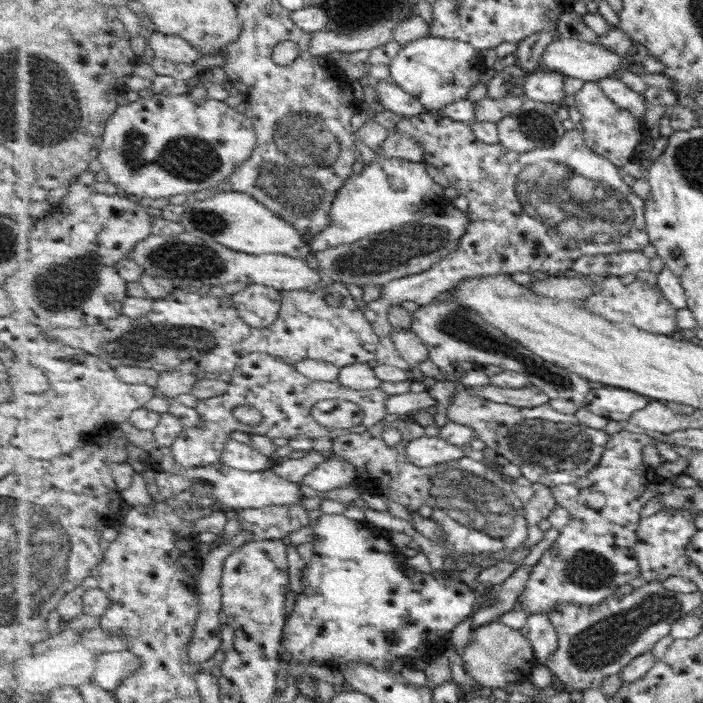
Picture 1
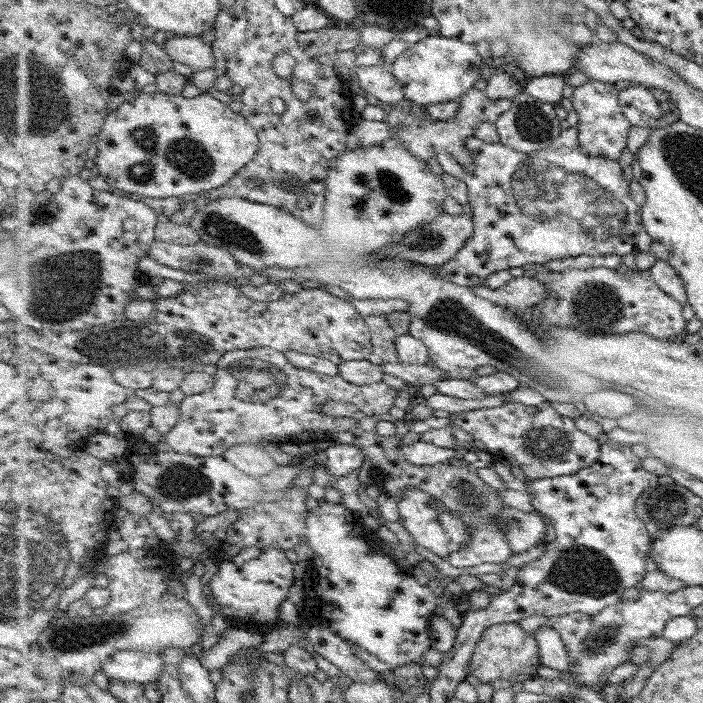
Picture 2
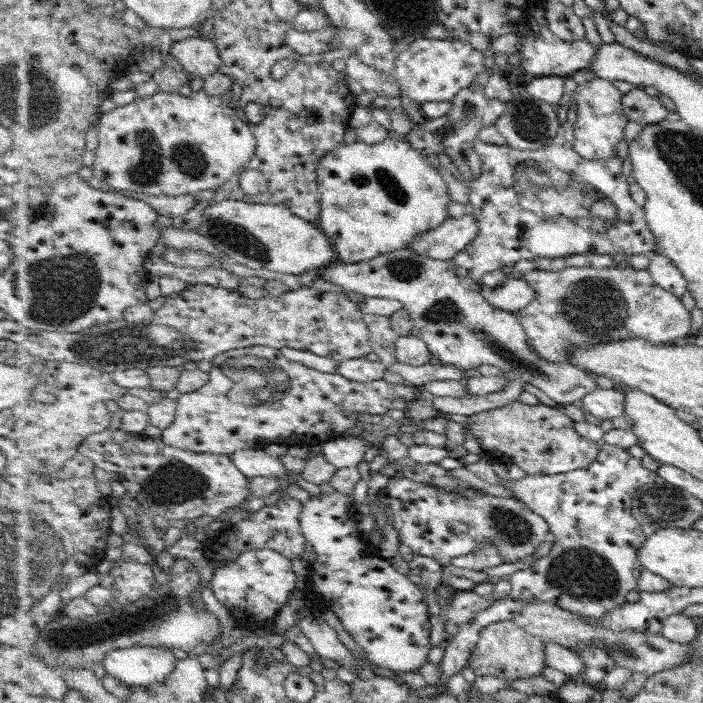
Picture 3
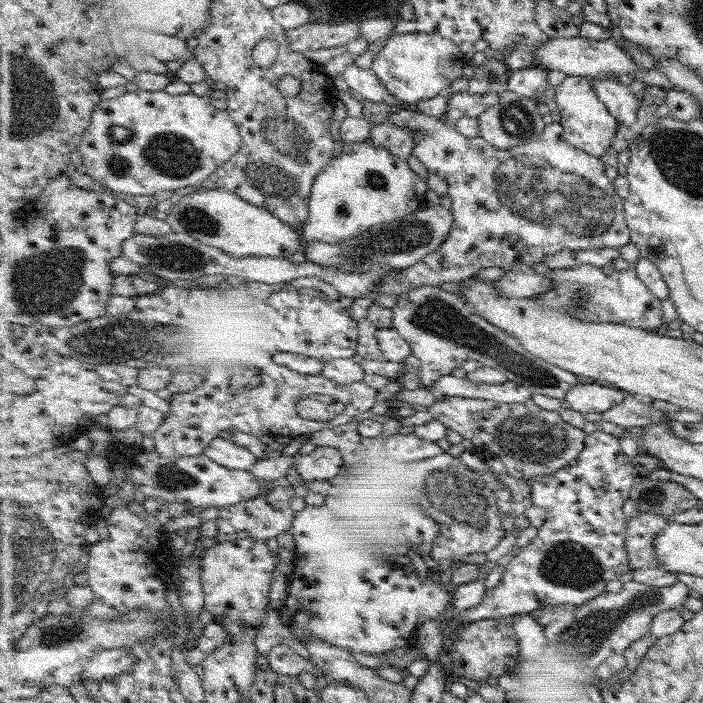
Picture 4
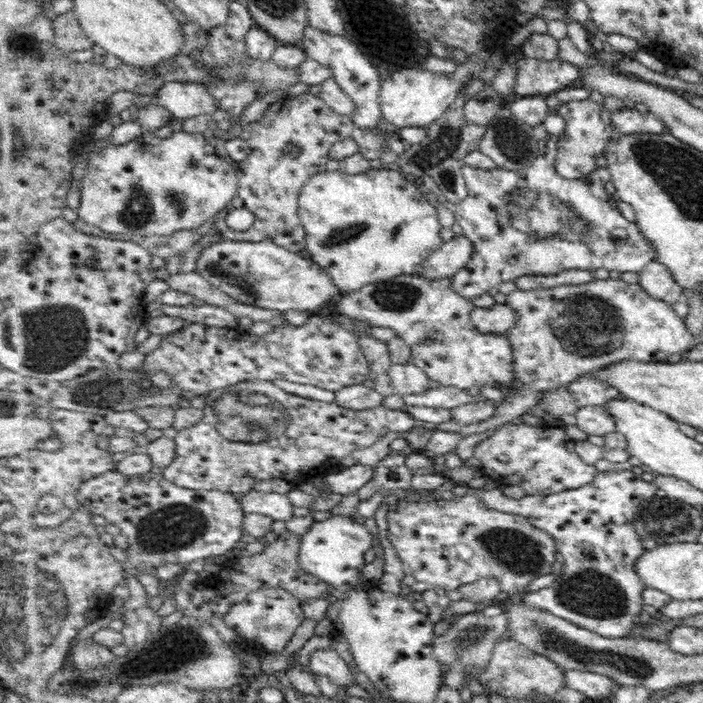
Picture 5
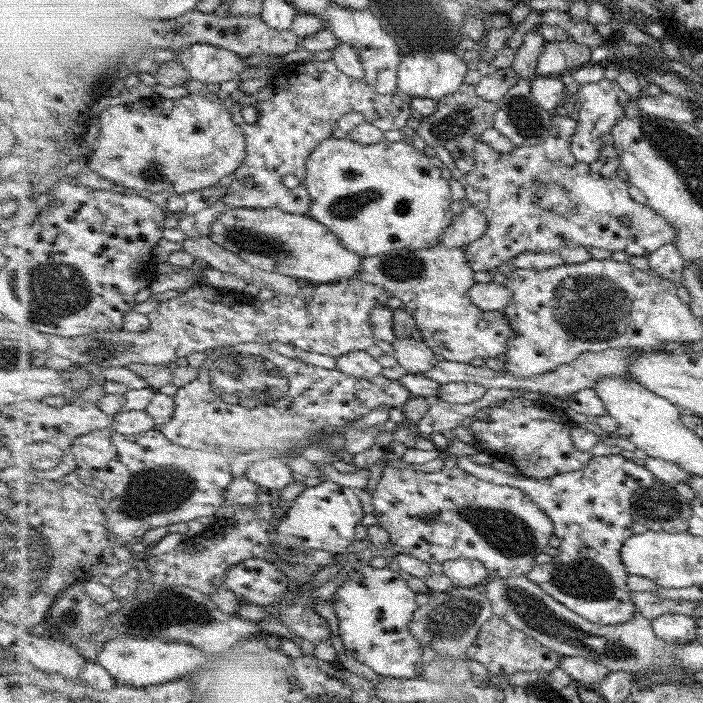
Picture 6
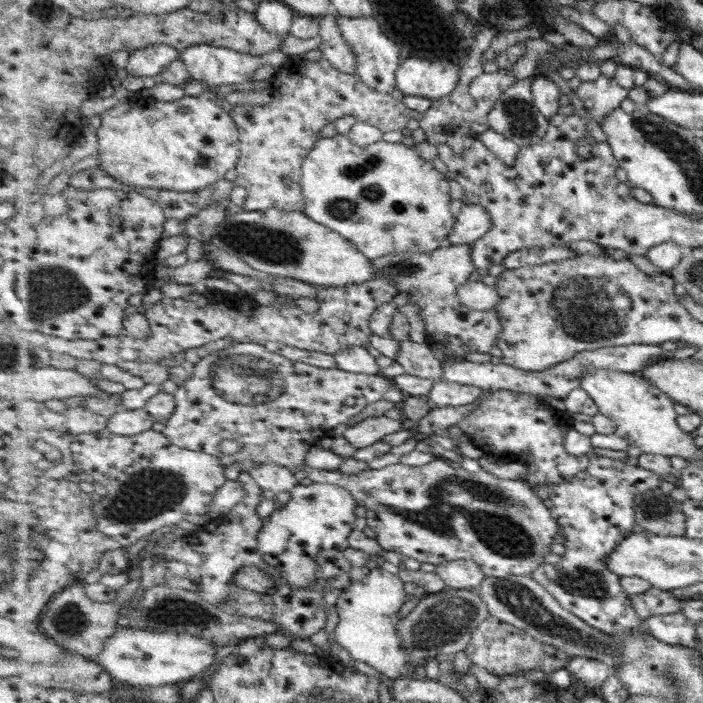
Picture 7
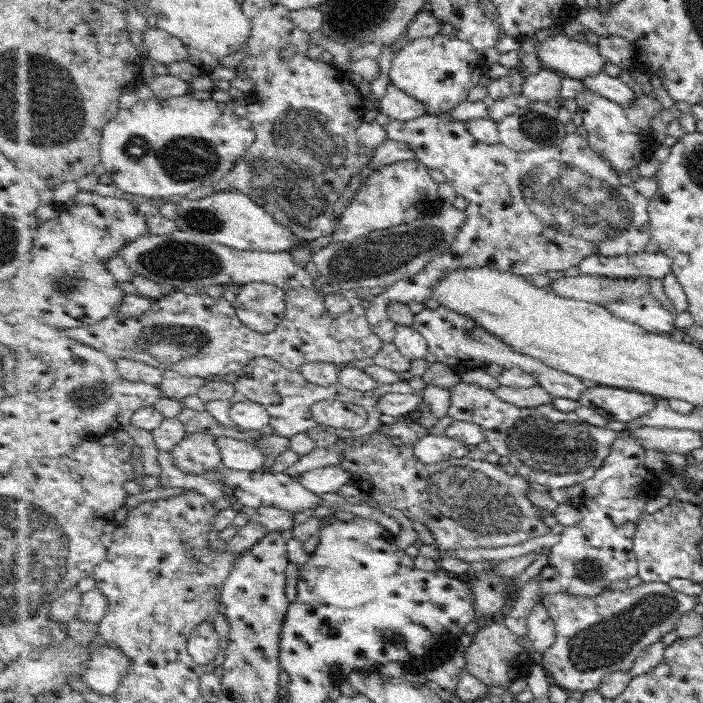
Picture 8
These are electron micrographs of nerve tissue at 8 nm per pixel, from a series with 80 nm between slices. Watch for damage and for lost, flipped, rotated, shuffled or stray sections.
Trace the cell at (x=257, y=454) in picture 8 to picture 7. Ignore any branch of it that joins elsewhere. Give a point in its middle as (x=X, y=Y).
(x=272, y=476)

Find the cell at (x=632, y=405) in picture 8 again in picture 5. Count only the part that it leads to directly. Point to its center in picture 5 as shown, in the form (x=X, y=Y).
(x=597, y=422)

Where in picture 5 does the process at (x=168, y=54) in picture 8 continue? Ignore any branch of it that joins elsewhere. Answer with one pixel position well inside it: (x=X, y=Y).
(x=185, y=100)

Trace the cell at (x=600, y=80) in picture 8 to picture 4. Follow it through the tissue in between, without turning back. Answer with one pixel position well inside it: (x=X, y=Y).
(x=619, y=98)

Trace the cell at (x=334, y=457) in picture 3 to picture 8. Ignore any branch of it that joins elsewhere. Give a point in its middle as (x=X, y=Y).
(x=327, y=480)

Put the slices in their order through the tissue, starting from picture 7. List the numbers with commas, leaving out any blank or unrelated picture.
7, 6, 5, 3, 2, 4, 1, 8

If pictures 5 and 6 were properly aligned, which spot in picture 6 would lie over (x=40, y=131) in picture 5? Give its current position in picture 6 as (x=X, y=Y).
(x=57, y=84)

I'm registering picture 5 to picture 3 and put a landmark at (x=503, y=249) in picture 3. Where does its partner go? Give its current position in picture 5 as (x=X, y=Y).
(x=494, y=272)

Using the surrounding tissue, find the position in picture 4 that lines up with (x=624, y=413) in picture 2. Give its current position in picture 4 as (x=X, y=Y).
(x=607, y=408)

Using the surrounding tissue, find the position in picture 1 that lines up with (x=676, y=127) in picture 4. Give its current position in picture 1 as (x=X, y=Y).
(x=694, y=132)

